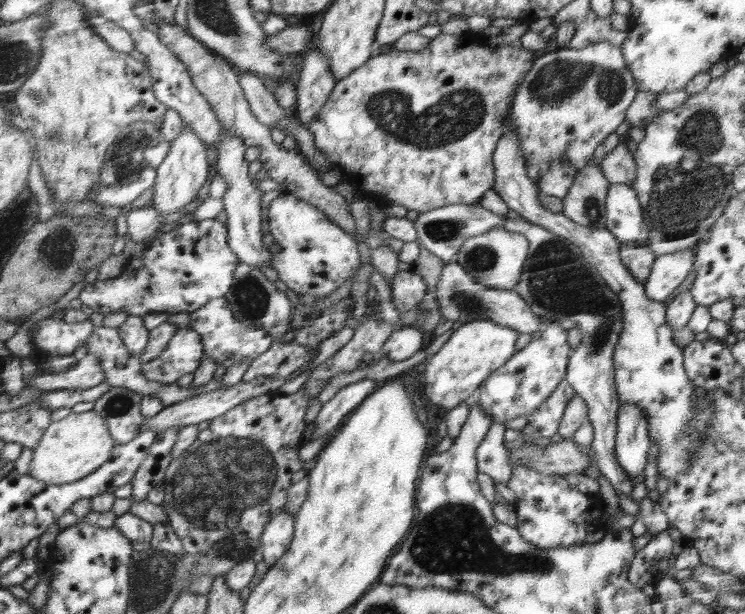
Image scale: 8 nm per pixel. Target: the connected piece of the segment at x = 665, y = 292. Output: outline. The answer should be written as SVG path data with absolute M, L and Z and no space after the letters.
M694 248L657 256L648 280L643 283L647 297L664 303L664 300L676 290L676 286L684 282L695 262Z

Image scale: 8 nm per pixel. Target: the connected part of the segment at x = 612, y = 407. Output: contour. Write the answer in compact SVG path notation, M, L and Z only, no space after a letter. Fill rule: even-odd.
M519 214L508 217L502 227L522 234L530 244L530 256L523 266L519 284L514 286L513 291L526 301L534 314L547 323L568 318L577 322L578 328L581 329L581 341L576 350L573 350L565 381L570 383L575 389L575 394L583 398L587 404L587 418L594 428L591 455L600 469L600 475L614 487L617 496L624 494L632 498L635 483L626 475L615 454L616 420L621 405L615 389L612 355L623 327L623 312L617 294L614 294L605 281L596 274L593 266L582 258L581 250L574 243Z

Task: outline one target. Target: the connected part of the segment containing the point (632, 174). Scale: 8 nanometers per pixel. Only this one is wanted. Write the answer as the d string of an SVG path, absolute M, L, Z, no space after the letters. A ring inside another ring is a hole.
M624 140L606 154L599 167L610 185L629 185L638 176L638 165L635 158L632 158L632 152L626 148Z

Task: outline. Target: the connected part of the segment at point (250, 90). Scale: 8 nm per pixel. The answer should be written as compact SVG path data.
M240 73L240 82L247 102L256 118L270 128L284 116L284 109L274 100L272 92L266 89L263 78L256 73Z

